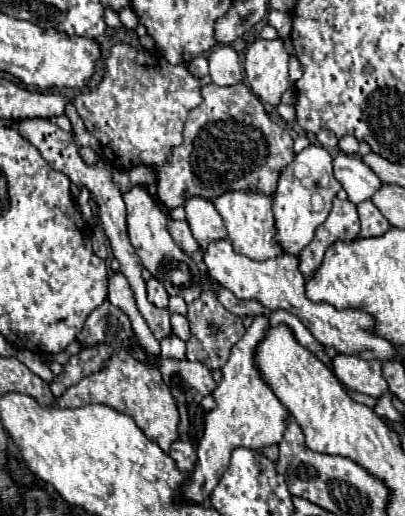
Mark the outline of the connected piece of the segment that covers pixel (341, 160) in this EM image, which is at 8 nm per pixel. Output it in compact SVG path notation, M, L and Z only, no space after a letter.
M339 153L333 157L333 175L347 191L351 203L361 203L371 199L371 195L381 187L379 177L355 155Z

